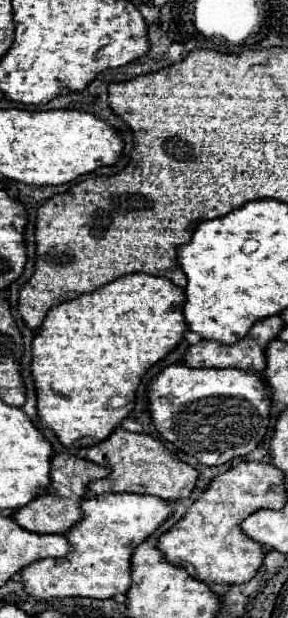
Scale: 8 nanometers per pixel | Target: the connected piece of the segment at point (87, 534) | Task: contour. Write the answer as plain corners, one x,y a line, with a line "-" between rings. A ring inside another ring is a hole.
103,493
95,497
85,497
79,503
81,507
81,521
77,521
69,531
63,535
71,543
71,551
59,559
39,559
37,563
29,563
19,571
21,585
25,593
35,599
51,599
51,597
93,597
93,599
111,599
121,597
131,587
131,569
129,559
133,549
143,543
171,513
173,507
169,501
149,495
133,495
133,493

